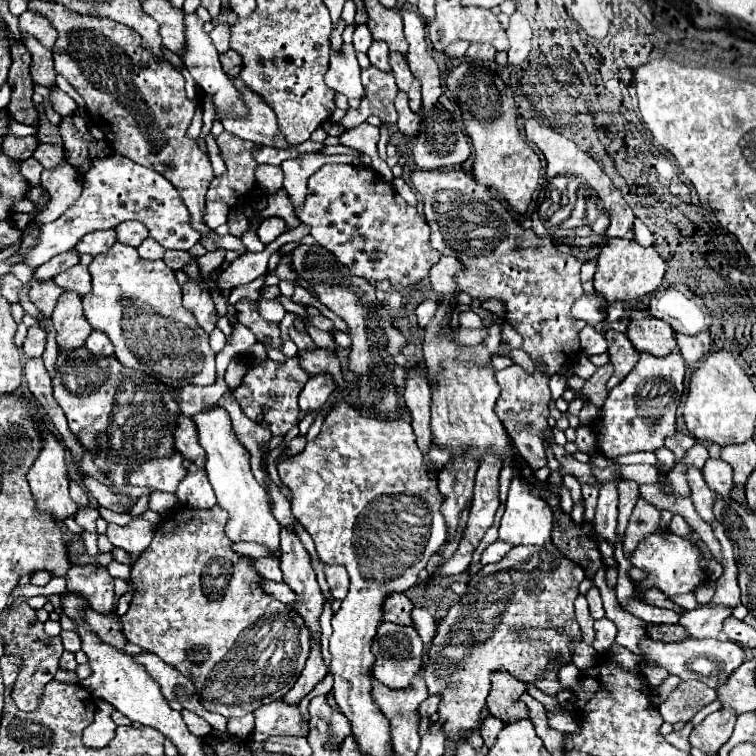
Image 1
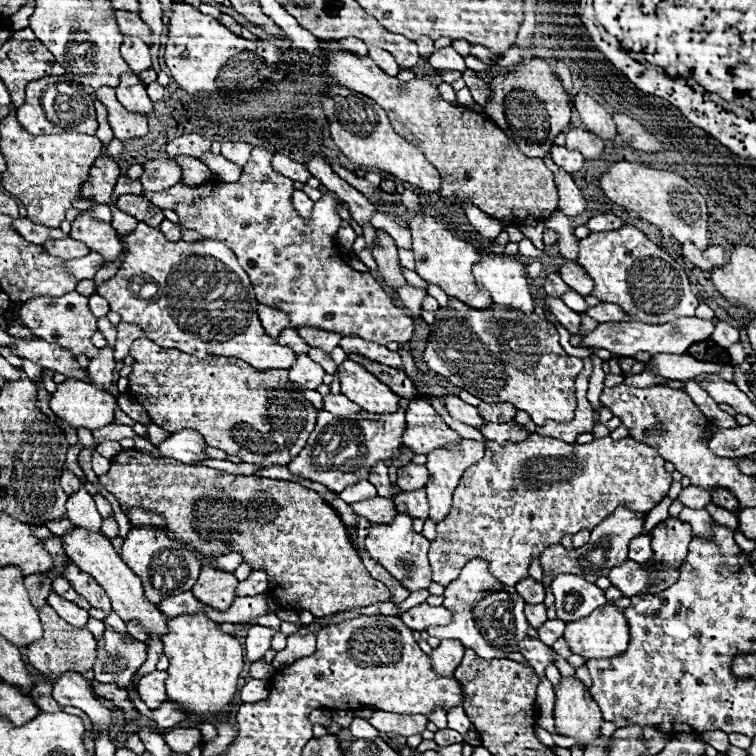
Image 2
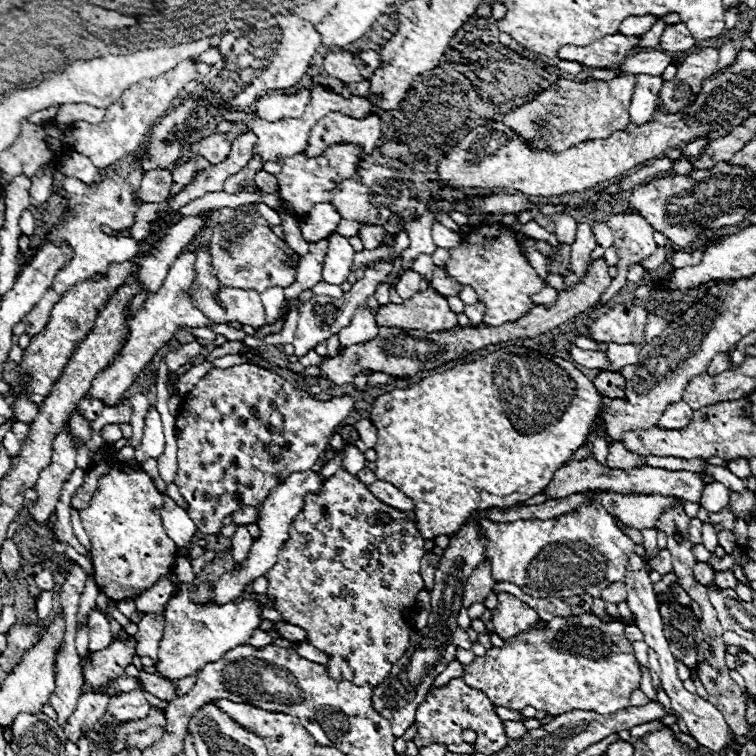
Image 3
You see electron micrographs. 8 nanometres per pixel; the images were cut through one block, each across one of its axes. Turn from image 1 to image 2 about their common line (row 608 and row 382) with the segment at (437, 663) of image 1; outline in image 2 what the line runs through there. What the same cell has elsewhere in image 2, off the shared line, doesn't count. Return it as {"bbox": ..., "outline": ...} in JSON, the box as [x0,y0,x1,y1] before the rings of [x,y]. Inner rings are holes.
{"bbox":[422,298,582,426],"outline":[[[448,298],[446,308],[440,308],[434,316],[434,322],[430,324],[428,342],[422,354],[424,362],[432,372],[448,378],[452,386],[470,392],[482,402],[496,402],[496,400],[512,402],[516,410],[528,412],[532,422],[538,426],[542,426],[546,420],[570,422],[576,410],[574,378],[582,372],[582,360],[568,356],[564,350],[560,350],[558,338],[542,336],[540,334],[542,328],[536,328],[536,324],[526,324],[526,320],[528,318],[522,312],[516,312],[516,308],[500,308],[498,304],[492,304],[490,308],[476,310],[468,308],[462,300]]]}

